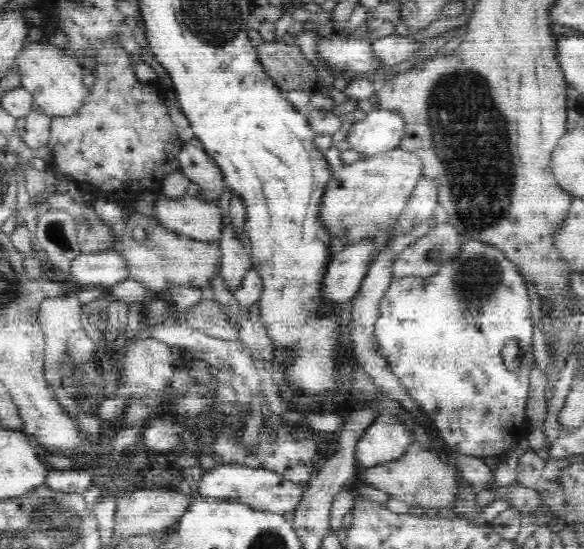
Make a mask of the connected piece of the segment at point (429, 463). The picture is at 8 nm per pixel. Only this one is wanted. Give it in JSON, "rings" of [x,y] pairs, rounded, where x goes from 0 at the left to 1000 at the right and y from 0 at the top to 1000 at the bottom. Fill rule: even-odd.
{"rings":[[[712,803],[692,832],[627,854],[627,883],[663,896],[699,920],[716,923],[774,925],[783,902],[779,854],[726,805]]]}

